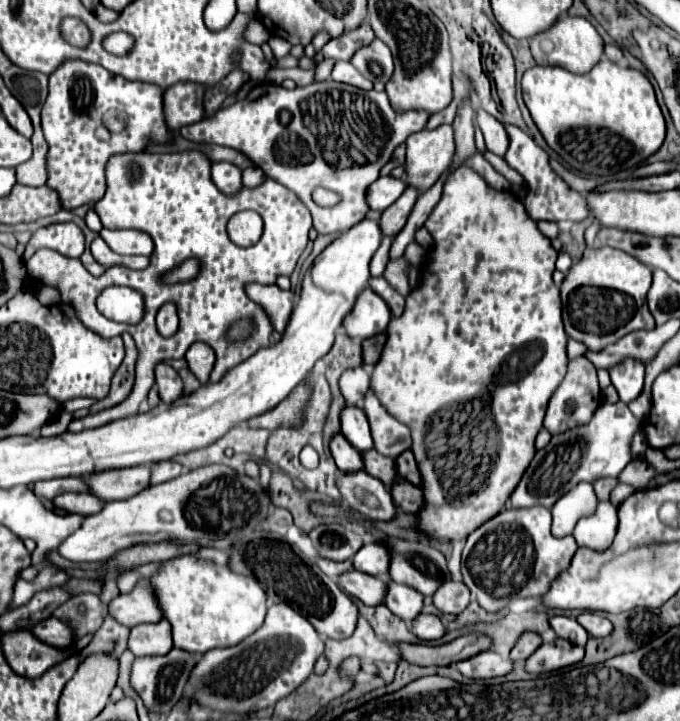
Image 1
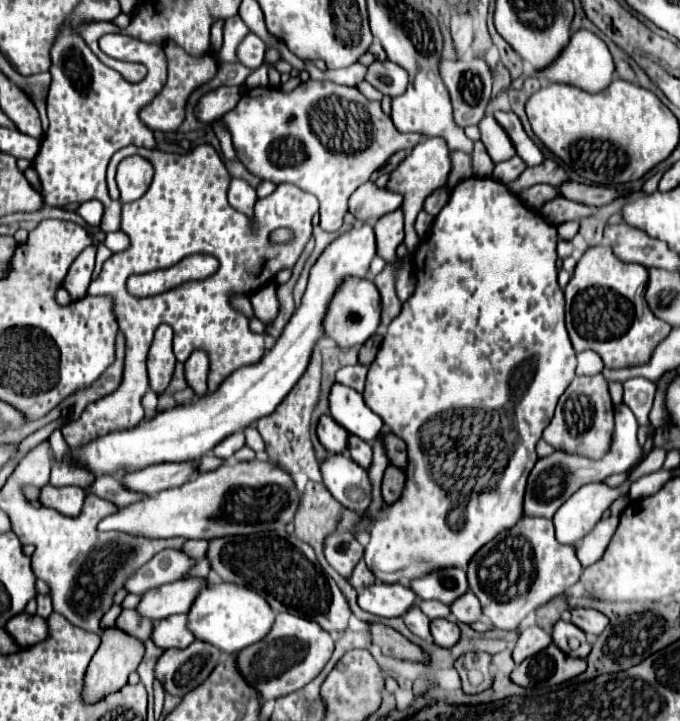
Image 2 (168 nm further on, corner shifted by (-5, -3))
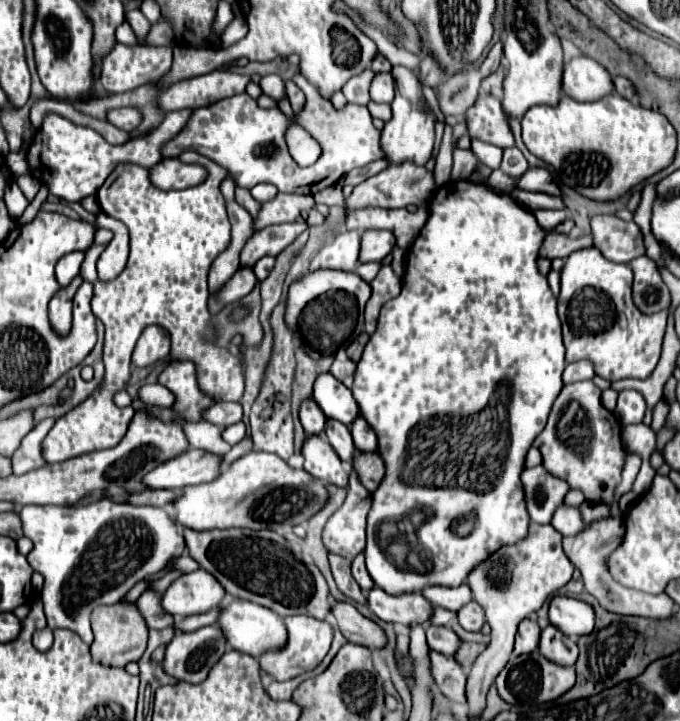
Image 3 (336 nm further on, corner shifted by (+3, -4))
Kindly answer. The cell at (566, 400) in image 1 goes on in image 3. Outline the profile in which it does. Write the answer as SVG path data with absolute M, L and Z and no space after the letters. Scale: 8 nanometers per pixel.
M584 380L562 388L552 406L548 424L536 436L534 446L542 452L544 468L552 476L566 480L570 490L580 490L588 502L610 504L626 460L620 430L622 424L600 404L600 388L594 386L592 380Z

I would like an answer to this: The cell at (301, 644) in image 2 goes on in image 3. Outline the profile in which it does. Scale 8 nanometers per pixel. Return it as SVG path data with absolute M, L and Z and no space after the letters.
M290 616L284 620L288 628L288 644L280 652L268 652L260 656L260 668L272 674L278 680L290 680L298 674L304 674L308 670L314 670L332 644L332 626L326 620L316 620L310 616Z

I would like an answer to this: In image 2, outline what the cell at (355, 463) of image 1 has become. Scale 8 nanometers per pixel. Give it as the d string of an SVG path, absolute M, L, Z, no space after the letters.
M324 415L318 423L318 439L328 453L344 453L348 449L348 433L330 415Z

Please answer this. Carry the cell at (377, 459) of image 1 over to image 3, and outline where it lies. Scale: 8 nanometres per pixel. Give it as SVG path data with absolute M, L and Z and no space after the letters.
M328 418L324 432L326 432L328 442L330 442L332 448L336 450L336 454L338 454L344 462L350 462L350 458L354 458L354 442L352 442L352 438L350 438L350 428L344 426L344 424L338 422L338 420Z

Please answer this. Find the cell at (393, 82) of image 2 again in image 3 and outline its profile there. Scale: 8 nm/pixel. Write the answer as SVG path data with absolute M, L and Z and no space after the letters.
M390 72L374 76L370 96L378 104L392 104L392 100L394 100L394 80L392 80Z

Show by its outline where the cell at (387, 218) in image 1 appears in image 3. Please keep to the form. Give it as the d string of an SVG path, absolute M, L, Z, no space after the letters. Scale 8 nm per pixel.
M366 230L360 244L360 262L382 262L392 252L394 244L394 234L388 230Z

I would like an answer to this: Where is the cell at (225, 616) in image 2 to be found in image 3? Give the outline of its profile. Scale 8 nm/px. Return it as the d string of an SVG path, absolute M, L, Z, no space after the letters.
M234 600L234 602L222 602L222 614L218 618L218 626L224 630L228 644L244 654L250 654L254 658L260 658L266 652L276 652L282 650L286 646L288 640L288 632L284 626L284 620L274 614L270 608L258 606L254 602L244 602L244 600Z

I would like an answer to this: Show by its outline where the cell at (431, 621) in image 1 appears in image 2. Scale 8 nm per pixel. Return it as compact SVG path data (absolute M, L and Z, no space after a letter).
M432 619L430 631L434 637L434 643L440 647L452 647L460 639L460 629L456 623L448 619Z

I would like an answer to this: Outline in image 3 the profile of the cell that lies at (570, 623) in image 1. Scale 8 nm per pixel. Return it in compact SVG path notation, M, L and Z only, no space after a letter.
M546 626L540 638L540 654L558 666L574 666L578 658L578 646L572 638L562 634L554 626Z

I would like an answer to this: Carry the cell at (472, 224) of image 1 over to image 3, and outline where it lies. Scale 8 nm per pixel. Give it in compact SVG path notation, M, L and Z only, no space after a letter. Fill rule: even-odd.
M452 180L436 190L434 200L430 204L428 220L408 250L408 266L402 280L402 292L394 300L386 302L380 310L378 328L370 336L364 348L364 354L358 362L352 394L360 406L360 414L376 432L378 454L382 456L386 466L386 474L378 490L372 492L372 510L368 514L368 542L366 542L364 554L366 554L368 574L372 576L374 584L388 594L398 596L404 592L406 594L422 592L428 586L446 586L446 588L460 586L468 578L468 574L478 564L482 564L490 554L494 554L502 546L516 544L528 536L530 516L524 502L520 472L524 470L524 458L528 448L532 446L534 438L544 430L550 408L562 390L562 372L566 366L564 362L566 350L564 350L562 334L560 334L557 299L550 292L546 276L542 276L536 266L542 238L544 238L544 230L538 226L534 214L522 208L520 204L516 204L512 196L496 194L488 186L474 184L468 180L458 180L458 182ZM418 512L420 512L420 524L416 526L418 554L410 554L410 548L404 548L404 544L412 540L404 542L398 536L402 534L402 530L408 530L408 526L404 526L402 520L412 518L412 514L418 514Z

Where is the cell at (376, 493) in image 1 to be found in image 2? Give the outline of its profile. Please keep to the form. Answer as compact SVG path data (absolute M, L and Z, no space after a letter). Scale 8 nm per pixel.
M348 453L328 455L322 463L322 477L326 489L346 509L364 513L372 505L372 481L368 471L354 463Z

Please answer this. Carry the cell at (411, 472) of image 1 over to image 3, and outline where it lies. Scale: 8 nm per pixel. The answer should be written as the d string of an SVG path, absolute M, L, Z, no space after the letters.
M358 416L352 426L350 426L350 432L352 432L352 438L354 438L354 444L358 450L366 450L366 452L376 452L378 450L378 442L376 442L376 434L374 430L368 426L368 422Z

